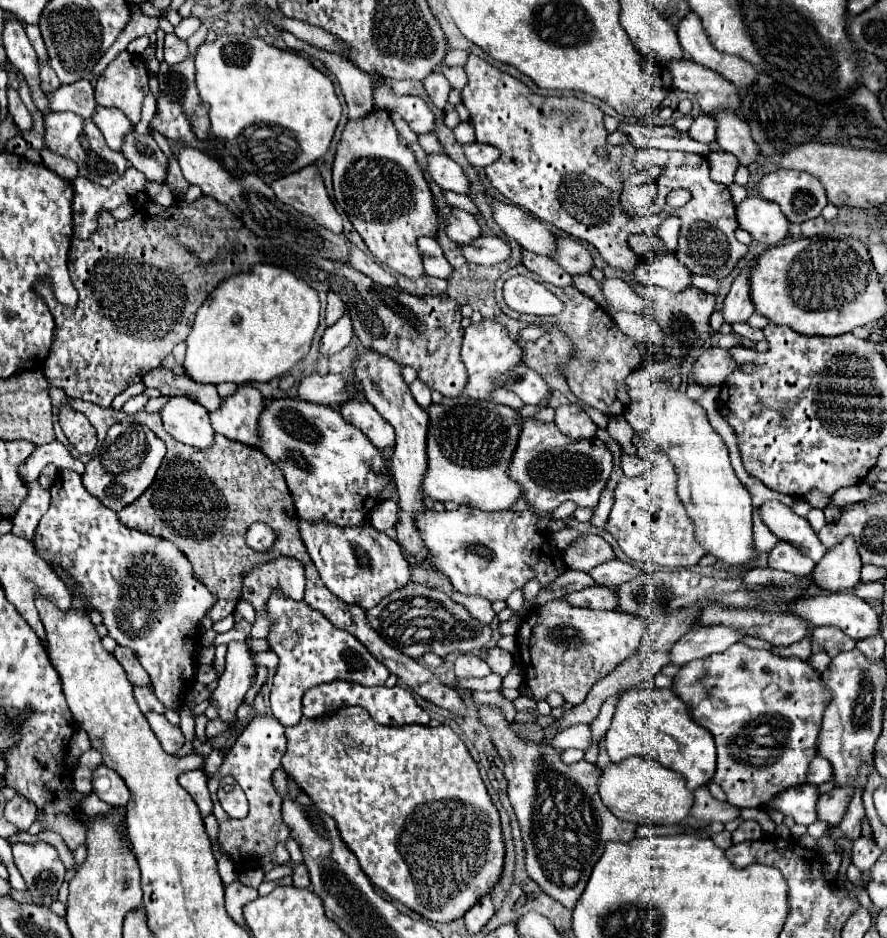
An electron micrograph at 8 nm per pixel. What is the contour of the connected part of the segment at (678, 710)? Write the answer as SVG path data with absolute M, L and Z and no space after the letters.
M627 690L615 706L605 742L611 762L621 762L629 756L655 760L661 766L681 774L687 780L689 790L705 786L715 774L717 754L713 736L689 718L689 710L671 690Z

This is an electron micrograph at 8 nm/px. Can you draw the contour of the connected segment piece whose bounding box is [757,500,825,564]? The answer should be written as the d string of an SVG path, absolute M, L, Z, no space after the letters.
M769 500L769 502L761 504L757 510L759 510L759 518L779 540L785 540L785 542L797 546L797 550L803 556L811 558L815 564L825 556L825 548L821 546L817 534L809 526L809 522L805 518L797 516L789 506L781 504L777 500Z

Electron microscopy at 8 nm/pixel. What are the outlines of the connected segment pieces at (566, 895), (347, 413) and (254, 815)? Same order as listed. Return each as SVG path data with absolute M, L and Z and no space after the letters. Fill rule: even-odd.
M479 708L483 724L491 730L491 738L505 760L505 778L509 782L509 800L521 826L525 842L527 874L539 888L573 910L581 898L591 870L601 858L605 842L631 842L637 824L619 820L609 812L597 794L599 768L585 760L563 764L549 748L529 742L515 734L497 708Z
M349 400L339 406L339 414L345 422L361 430L369 438L369 442L373 442L375 448L383 450L385 446L395 444L395 432L391 424L369 402Z
M257 716L253 718L243 734L237 738L235 746L229 750L227 760L223 760L217 776L209 782L211 798L215 804L215 818L219 822L219 844L231 858L231 862L237 866L237 870L247 870L261 866L265 862L273 864L285 864L289 862L289 854L285 850L285 840L289 838L289 828L281 820L281 798L273 790L271 776L273 770L281 766L281 756L285 754L285 736L283 736L283 726L271 718L271 716ZM225 776L233 776L237 784L245 790L247 800L249 800L249 814L243 820L231 818L219 804L217 794L215 794L215 782L219 782Z

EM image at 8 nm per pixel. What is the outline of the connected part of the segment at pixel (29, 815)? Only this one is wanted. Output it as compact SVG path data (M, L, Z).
M15 796L13 800L7 802L5 806L5 820L11 822L17 828L17 834L23 834L29 830L29 826L35 822L35 810L25 802L25 798Z

